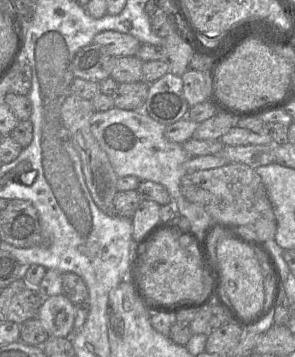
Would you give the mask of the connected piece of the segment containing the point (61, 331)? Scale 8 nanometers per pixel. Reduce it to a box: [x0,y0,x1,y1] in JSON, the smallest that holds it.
[37,293,75,338]

